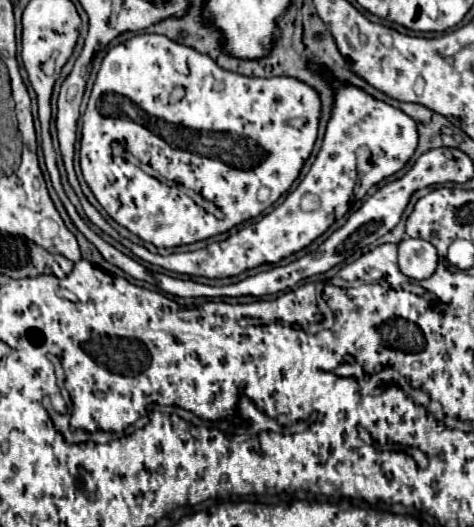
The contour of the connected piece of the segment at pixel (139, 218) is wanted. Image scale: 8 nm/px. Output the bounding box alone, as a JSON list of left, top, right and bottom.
[81,33,321,247]

